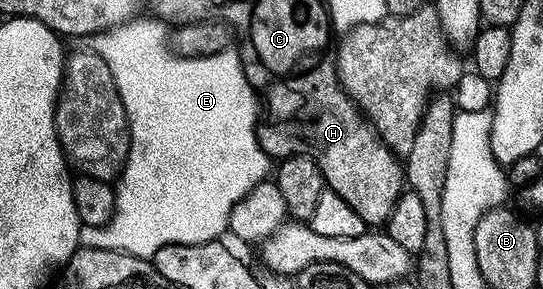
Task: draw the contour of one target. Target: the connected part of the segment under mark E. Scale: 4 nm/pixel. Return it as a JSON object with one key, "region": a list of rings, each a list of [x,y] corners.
{"region":[[[139,16],[126,25],[94,33],[90,38],[90,49],[100,55],[113,72],[117,93],[128,117],[131,145],[114,185],[114,215],[104,225],[81,228],[80,243],[85,249],[117,249],[152,259],[166,244],[202,244],[223,238],[231,209],[269,176],[270,158],[256,138],[257,90],[244,74],[241,54],[231,47],[205,57],[181,57],[170,44],[169,26],[159,19],[147,18]]]}

